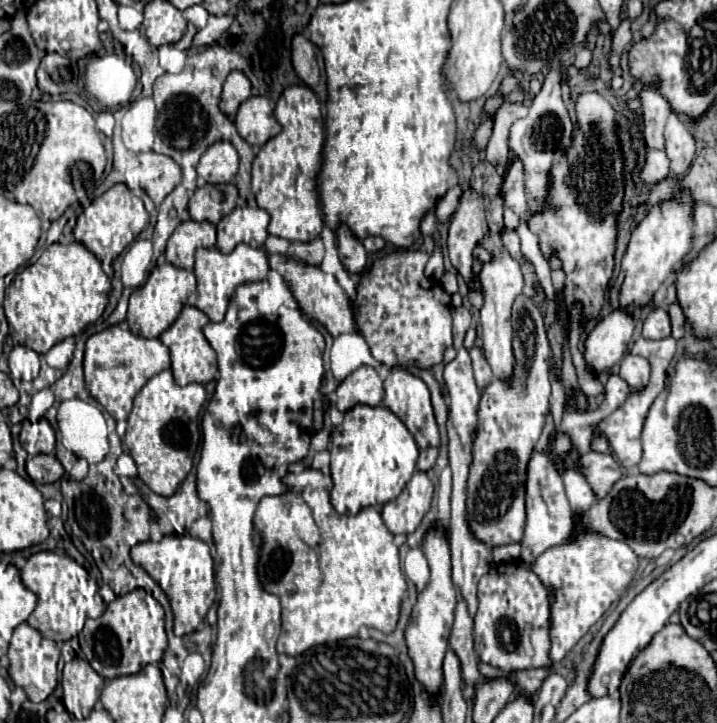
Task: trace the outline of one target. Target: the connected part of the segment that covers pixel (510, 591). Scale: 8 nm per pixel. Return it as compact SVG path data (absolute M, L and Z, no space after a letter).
M520 562L494 564L478 582L478 612L474 616L474 650L482 662L506 672L550 666L548 594L540 578Z

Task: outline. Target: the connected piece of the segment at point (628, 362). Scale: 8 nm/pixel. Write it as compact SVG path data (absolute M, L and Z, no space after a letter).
M624 356L624 360L620 362L620 378L626 380L626 384L630 386L630 392L642 392L648 386L648 378L650 378L650 368L648 362L640 356Z

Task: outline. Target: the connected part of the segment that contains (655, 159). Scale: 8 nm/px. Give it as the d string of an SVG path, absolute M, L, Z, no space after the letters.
M646 148L644 166L640 170L640 180L652 188L654 184L662 182L666 176L668 176L668 158L664 156L664 152Z

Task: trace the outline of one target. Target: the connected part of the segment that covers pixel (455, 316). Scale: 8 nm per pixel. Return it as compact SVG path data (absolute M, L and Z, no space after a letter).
M464 307L454 308L452 312L453 347L456 350L462 348L462 342L470 326L470 313Z

